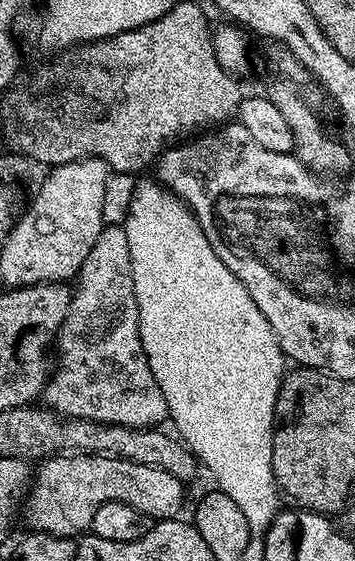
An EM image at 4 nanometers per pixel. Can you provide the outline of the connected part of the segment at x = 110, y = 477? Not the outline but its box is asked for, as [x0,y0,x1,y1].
[24,453,186,537]

